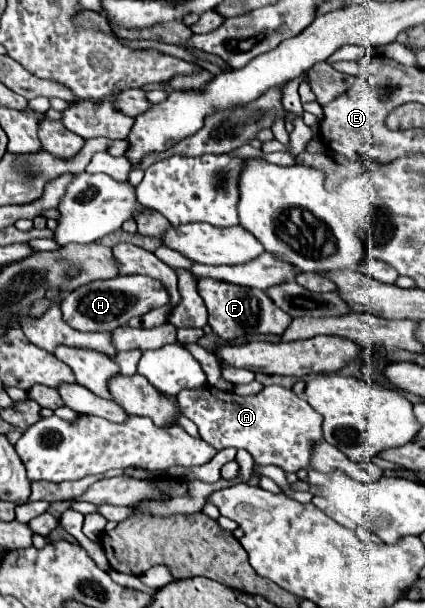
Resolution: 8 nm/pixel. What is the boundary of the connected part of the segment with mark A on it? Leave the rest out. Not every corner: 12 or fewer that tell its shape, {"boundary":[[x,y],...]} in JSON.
{"boundary":[[181,390],[179,406],[217,452],[309,468],[321,414],[293,390]]}

